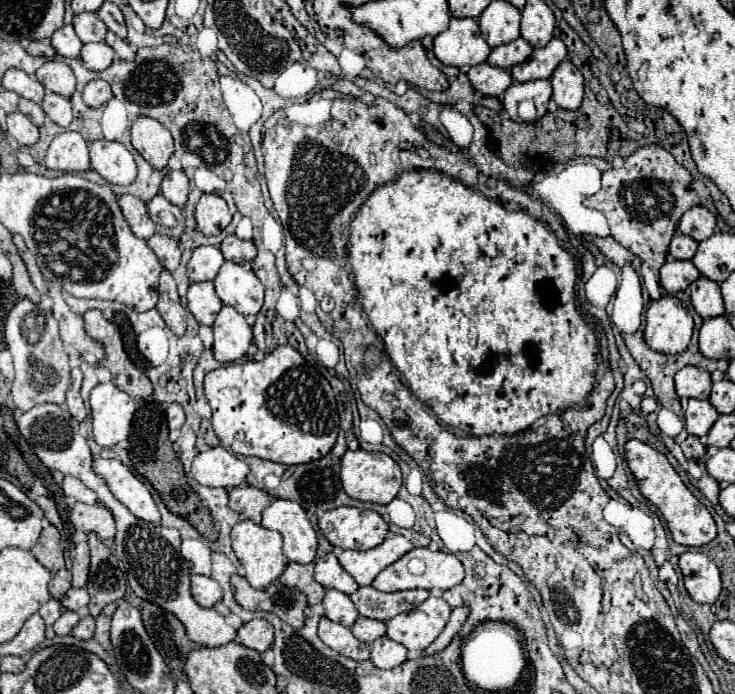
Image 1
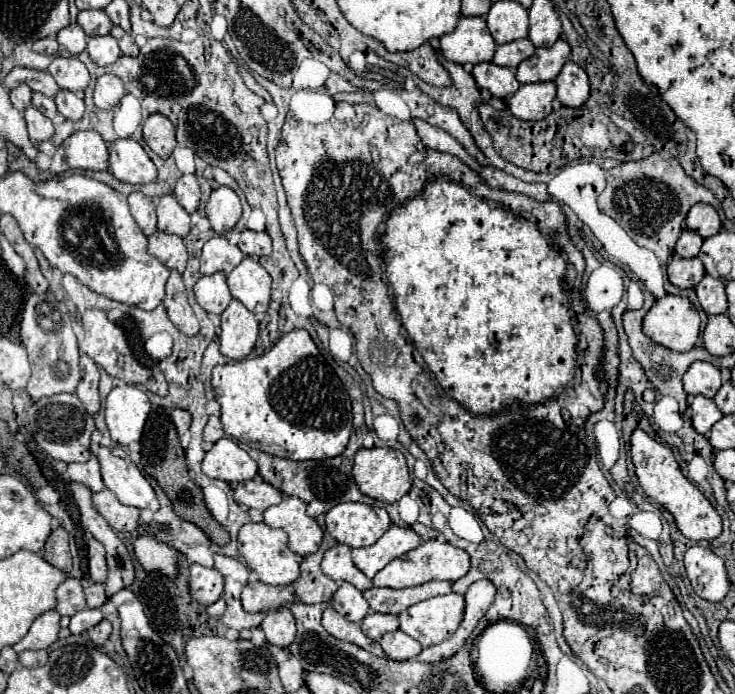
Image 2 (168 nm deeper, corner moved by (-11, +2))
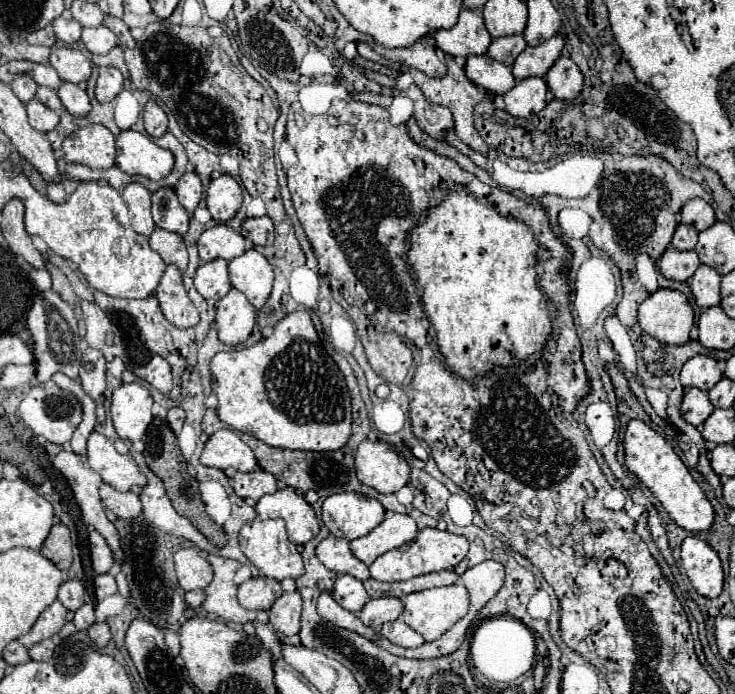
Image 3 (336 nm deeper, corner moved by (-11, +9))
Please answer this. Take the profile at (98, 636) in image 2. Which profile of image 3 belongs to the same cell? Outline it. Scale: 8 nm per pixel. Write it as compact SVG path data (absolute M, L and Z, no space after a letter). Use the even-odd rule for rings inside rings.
M106 622L90 626L90 628L88 628L88 636L90 636L90 640L92 640L98 648L104 648L104 646L108 644L108 640L112 638L112 636L110 636L110 628L108 628Z

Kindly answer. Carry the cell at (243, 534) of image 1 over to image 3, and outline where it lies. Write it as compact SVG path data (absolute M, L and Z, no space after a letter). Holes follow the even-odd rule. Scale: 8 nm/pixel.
M256 518L254 522L248 522L240 530L240 548L246 554L246 558L268 578L274 578L274 580L282 582L284 578L298 578L298 576L304 574L302 556L296 550L296 546L288 540L284 520L280 520L280 518L278 520Z

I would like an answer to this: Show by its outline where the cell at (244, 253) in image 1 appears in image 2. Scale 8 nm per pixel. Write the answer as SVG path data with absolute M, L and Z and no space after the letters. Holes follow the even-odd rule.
M248 229L242 231L238 247L240 247L240 251L244 255L262 257L262 255L270 255L272 253L272 241L270 241L270 237L266 233L256 233L256 231L248 231Z

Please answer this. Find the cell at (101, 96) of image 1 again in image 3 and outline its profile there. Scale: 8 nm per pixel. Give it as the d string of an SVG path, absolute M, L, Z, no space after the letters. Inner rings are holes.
M102 68L96 82L96 100L100 104L114 100L122 90L122 86L124 86L124 78L118 68Z

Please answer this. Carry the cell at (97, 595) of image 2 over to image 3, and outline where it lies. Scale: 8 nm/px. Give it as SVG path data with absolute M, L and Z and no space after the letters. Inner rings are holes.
M102 574L102 576L96 576L94 578L94 592L96 592L96 598L98 600L104 600L106 596L112 596L116 594L116 580L112 574Z

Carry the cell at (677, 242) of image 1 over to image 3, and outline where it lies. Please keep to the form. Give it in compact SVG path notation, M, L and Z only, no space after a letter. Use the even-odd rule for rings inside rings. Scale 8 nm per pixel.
M678 224L674 238L672 238L672 248L676 250L692 250L698 242L698 232L692 226L686 224Z

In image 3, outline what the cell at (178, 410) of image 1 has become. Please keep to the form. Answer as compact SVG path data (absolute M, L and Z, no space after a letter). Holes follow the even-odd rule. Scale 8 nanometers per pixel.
M170 408L168 410L168 426L172 428L172 432L174 434L180 434L180 430L182 430L182 424L184 424L184 418L186 418L186 414L184 414L184 410L182 408Z

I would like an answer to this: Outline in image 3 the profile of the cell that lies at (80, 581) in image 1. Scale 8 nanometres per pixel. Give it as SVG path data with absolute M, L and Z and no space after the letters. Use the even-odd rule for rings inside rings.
M90 532L90 554L92 554L92 566L96 574L106 574L114 566L114 554L108 548L106 540L100 536L100 532Z

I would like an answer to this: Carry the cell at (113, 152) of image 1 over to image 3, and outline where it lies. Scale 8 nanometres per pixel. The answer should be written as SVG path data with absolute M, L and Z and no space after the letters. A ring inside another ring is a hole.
M124 130L116 136L116 166L128 174L162 180L174 168L174 154L156 146L146 134Z

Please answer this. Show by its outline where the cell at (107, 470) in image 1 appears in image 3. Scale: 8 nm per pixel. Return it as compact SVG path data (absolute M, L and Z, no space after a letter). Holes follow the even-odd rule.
M92 432L92 436L88 438L86 464L94 472L98 472L106 484L120 492L128 492L134 486L142 488L146 484L146 478L142 476L134 460L130 456L118 454L114 444L98 432Z

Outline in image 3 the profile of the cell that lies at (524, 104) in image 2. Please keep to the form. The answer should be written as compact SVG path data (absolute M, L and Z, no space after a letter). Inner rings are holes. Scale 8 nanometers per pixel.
M544 78L518 80L516 86L504 94L506 112L516 118L530 118L546 106L546 92L548 86Z

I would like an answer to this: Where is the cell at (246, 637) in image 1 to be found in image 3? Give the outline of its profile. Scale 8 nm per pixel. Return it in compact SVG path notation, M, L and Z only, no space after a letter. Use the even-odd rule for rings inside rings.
M284 592L268 610L270 624L284 636L294 636L300 632L302 596L300 592Z

